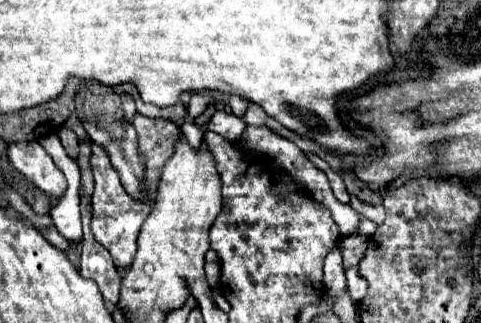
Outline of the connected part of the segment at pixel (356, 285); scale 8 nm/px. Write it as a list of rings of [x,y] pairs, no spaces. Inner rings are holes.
[[[350,267],[348,271],[346,271],[346,281],[348,281],[348,295],[350,295],[350,299],[354,301],[354,303],[360,303],[362,299],[364,299],[364,295],[366,295],[366,289],[368,289],[368,283],[366,283],[366,279],[360,275],[360,271],[358,271],[358,267]]]

